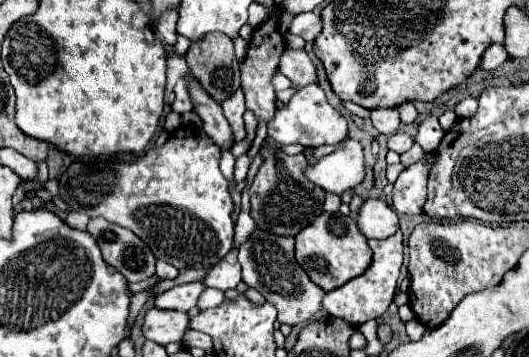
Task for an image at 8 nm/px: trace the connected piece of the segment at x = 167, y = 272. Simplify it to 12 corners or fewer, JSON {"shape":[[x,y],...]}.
{"shape":[[163,260],[157,262],[157,272],[161,280],[177,278],[179,270]]}

